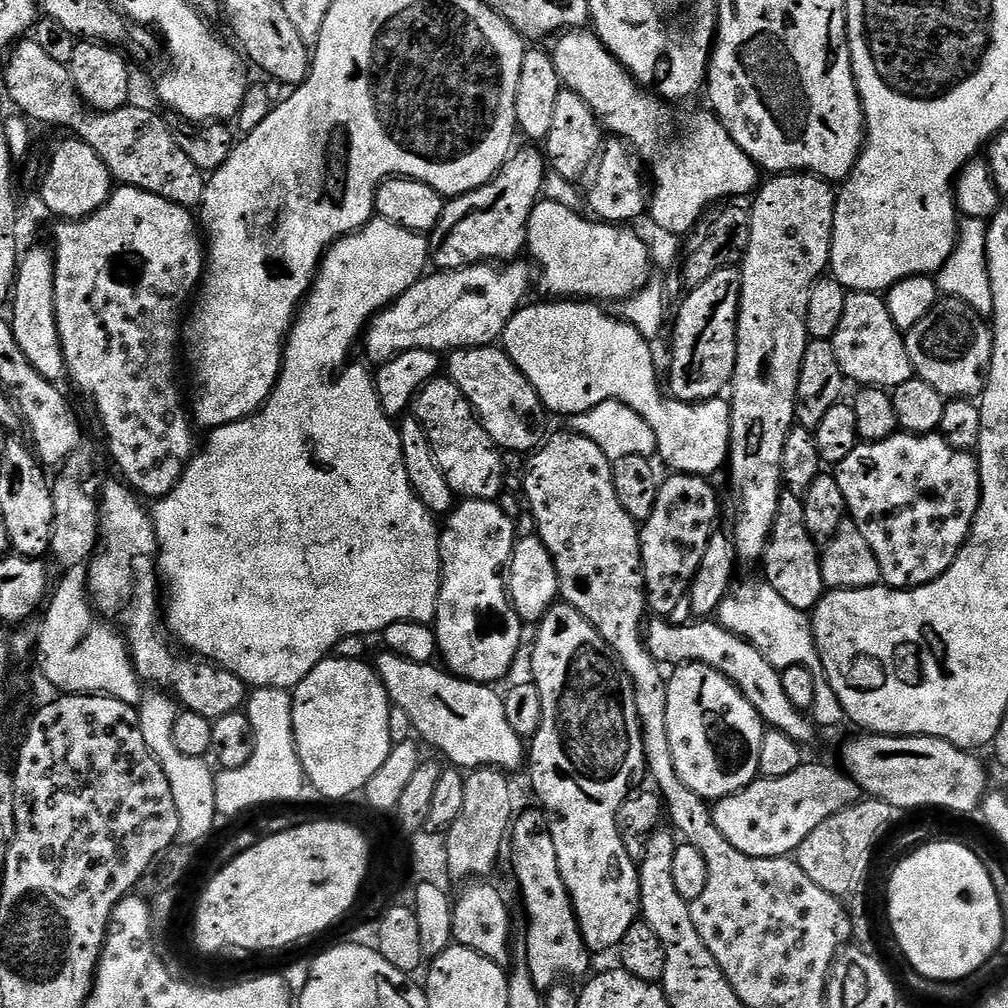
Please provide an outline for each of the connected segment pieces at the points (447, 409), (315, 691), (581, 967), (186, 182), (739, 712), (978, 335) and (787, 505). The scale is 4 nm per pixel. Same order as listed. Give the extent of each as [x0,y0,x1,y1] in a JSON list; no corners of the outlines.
[[414,375,504,500],[292,654,393,800],[510,807,590,990],[4,38,206,210],[666,664,766,802],[905,298,992,398],[762,491,826,614]]

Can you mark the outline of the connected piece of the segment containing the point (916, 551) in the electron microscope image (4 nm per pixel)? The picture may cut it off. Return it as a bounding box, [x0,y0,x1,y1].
[834,430,980,588]

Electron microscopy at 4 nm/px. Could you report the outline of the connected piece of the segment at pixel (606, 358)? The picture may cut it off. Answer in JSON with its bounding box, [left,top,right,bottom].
[500,298,731,477]

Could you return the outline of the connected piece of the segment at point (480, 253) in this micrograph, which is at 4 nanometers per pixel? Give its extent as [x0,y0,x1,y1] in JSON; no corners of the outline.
[430,146,546,270]

